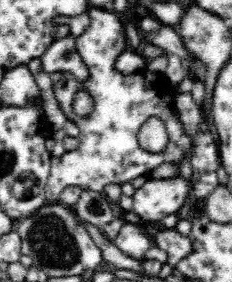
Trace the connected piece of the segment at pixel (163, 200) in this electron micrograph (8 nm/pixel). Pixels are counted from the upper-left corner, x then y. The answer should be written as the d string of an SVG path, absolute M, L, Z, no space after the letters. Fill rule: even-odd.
M180 175L168 179L149 178L134 192L132 210L143 222L160 221L166 215L177 214L186 203L188 193L193 191L192 183Z

